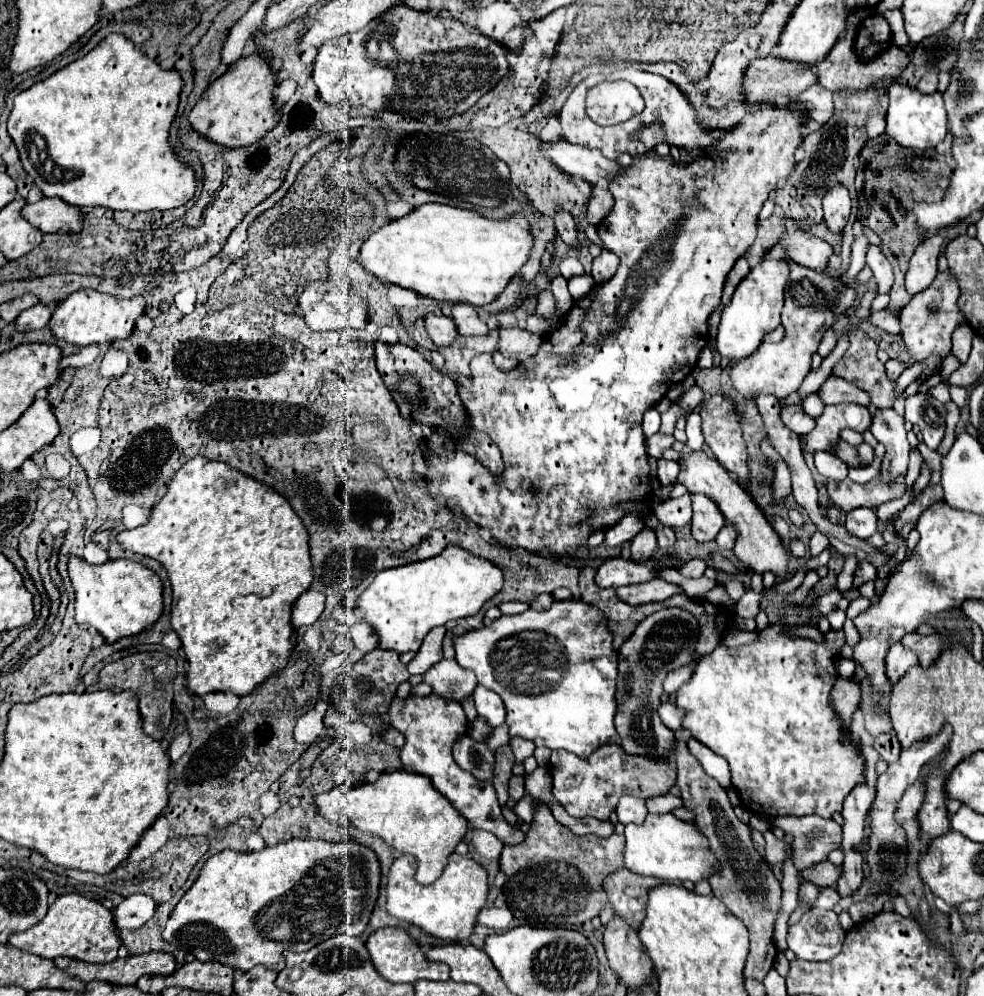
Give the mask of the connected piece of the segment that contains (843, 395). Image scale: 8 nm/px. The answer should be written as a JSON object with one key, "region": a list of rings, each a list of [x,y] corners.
{"region":[[[835,375],[827,377],[827,381],[819,387],[817,395],[821,397],[821,401],[825,405],[835,405],[835,403],[843,403],[843,401],[851,401],[851,403],[859,403],[859,405],[869,405],[869,395],[865,395],[861,389],[857,389],[849,381],[839,379]]]}

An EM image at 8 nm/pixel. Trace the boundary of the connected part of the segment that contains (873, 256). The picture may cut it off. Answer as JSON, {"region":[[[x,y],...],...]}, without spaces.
{"region":[[[869,245],[867,249],[867,265],[871,267],[875,281],[879,285],[879,293],[889,293],[891,285],[893,285],[893,271],[889,261],[885,259],[885,255],[879,251],[877,245]]]}

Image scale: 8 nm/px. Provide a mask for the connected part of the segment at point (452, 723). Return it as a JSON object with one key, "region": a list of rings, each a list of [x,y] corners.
{"region":[[[437,695],[429,697],[407,697],[405,701],[395,699],[389,709],[391,725],[405,735],[405,745],[401,747],[401,761],[403,767],[409,771],[415,771],[419,775],[425,775],[431,779],[433,787],[449,799],[449,803],[463,815],[475,829],[485,829],[497,835],[503,843],[519,843],[525,835],[511,827],[503,815],[501,807],[497,803],[495,789],[489,781],[473,781],[473,775],[459,769],[459,765],[453,761],[451,749],[453,743],[469,731],[469,723],[465,719],[463,707],[457,701],[441,699]]]}

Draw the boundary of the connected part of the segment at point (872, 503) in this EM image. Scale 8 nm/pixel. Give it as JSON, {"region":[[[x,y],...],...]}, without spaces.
{"region":[[[879,473],[875,479],[871,479],[865,485],[853,483],[851,479],[843,479],[843,481],[829,479],[827,481],[827,493],[829,493],[831,501],[845,513],[849,513],[857,507],[877,509],[881,503],[903,497],[905,491],[907,491],[905,475],[899,475],[893,481],[883,481],[883,477]]]}

